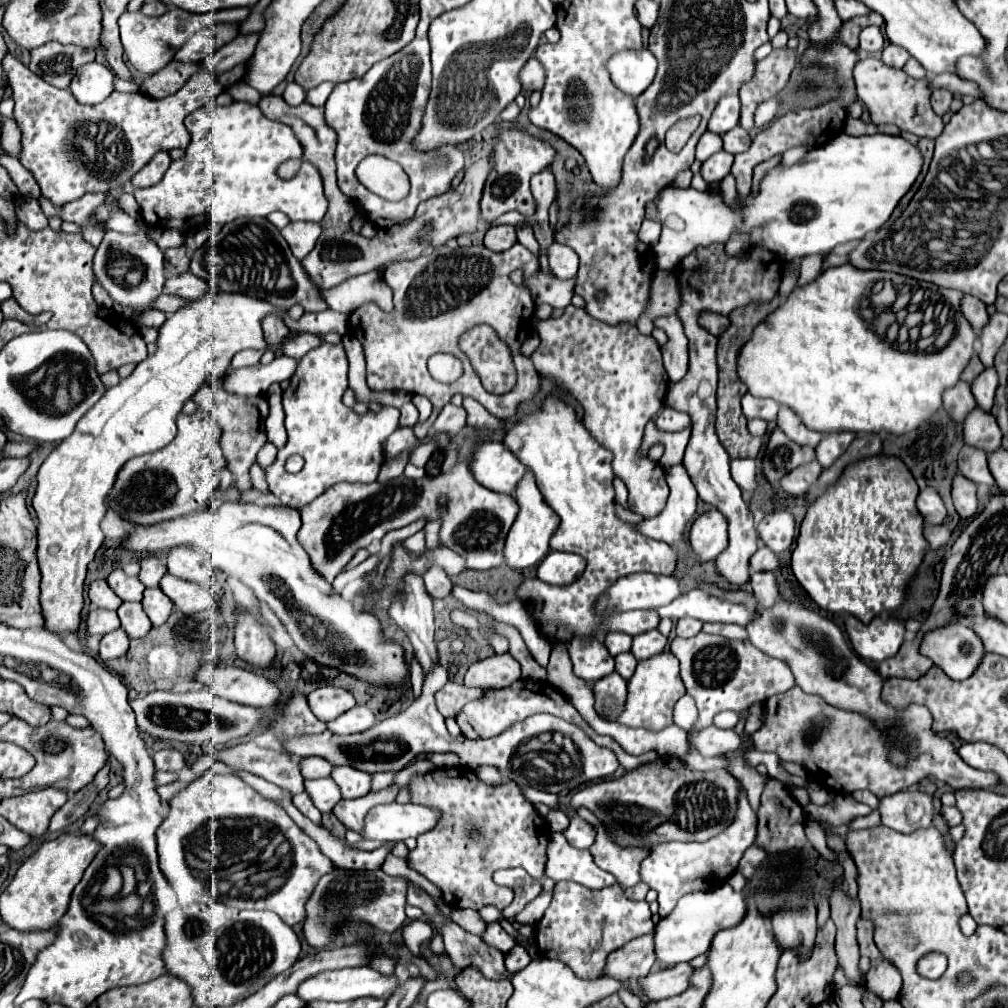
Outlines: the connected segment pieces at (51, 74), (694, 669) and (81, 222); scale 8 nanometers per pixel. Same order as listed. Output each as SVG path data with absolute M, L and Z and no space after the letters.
M47 42L31 50L29 70L39 74L45 82L53 84L55 88L67 88L75 70L81 64L87 64L93 60L95 60L95 50L65 46L59 42Z
M699 632L697 636L691 638L675 638L671 642L671 652L679 658L681 662L681 678L685 682L687 694L695 700L699 716L695 726L689 730L689 734L695 734L707 726L713 726L713 718L723 712L723 710L745 710L755 702L763 702L767 700L767 696L779 694L779 692L787 692L789 688L795 686L795 680L791 676L791 670L787 668L787 664L783 664L781 660L775 660L763 652L759 652L755 646L749 644L749 640L729 640L725 636L715 636L715 634L705 634Z
M87 194L75 202L69 202L69 204L63 204L63 206L55 206L49 198L45 196L39 196L39 206L43 210L43 214L47 218L53 218L57 216L59 220L63 222L73 222L81 228L89 228L89 226L97 226L101 228L103 232L107 232L107 224L105 222L99 222L93 214L97 210L97 206L101 206L105 202L105 194Z

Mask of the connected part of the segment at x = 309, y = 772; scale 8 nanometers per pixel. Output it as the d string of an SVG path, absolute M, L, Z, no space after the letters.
M311 756L311 758L303 758L301 760L301 768L303 768L304 786L305 780L319 780L319 778L325 778L331 774L333 766L319 758L319 756Z

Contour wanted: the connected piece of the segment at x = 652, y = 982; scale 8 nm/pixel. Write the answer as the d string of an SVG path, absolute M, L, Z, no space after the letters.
M677 964L675 968L663 968L659 972L651 972L643 980L639 980L639 986L643 994L647 994L651 1000L671 998L683 994L689 988L693 972L695 968L691 964Z

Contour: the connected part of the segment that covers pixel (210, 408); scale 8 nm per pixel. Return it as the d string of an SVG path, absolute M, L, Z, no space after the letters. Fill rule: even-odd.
M221 382L203 384L203 388L199 388L199 392L203 392L203 396L207 396L207 404L199 404L199 408L209 412L211 416L215 416L215 420L223 428L223 440L221 440L223 454L227 456L227 468L231 470L231 474L235 478L237 490L245 492L245 490L253 488L249 468L257 462L259 450L269 442L267 430L265 430L265 418L269 416L267 396L265 394L261 394L261 396L235 396L233 392L227 392L221 386ZM207 388L211 388L211 392L207 392Z

